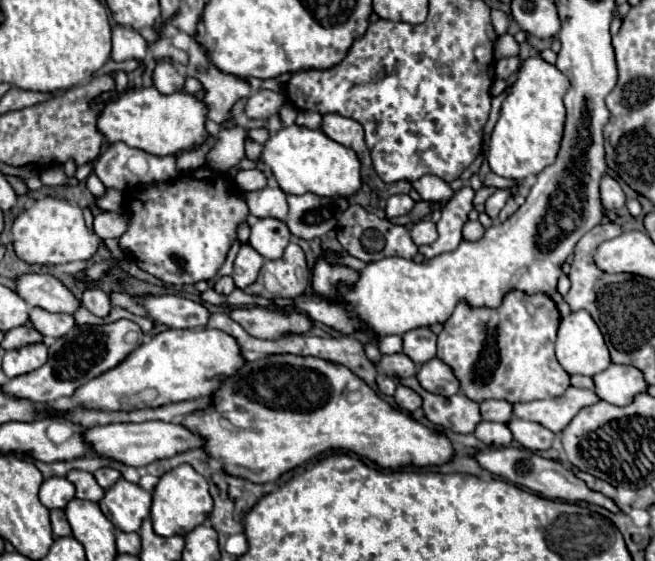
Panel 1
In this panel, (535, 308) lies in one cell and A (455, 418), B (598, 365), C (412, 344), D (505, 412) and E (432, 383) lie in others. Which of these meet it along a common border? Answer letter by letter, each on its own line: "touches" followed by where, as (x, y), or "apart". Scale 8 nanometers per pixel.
A: touches (469, 398)
B: touches (555, 352)
C: touches (436, 346)
D: touches (497, 398)
E: touches (452, 371)

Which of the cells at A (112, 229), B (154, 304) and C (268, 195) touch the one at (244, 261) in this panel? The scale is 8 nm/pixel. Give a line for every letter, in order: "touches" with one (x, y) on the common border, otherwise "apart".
A: apart
B: apart
C: apart

